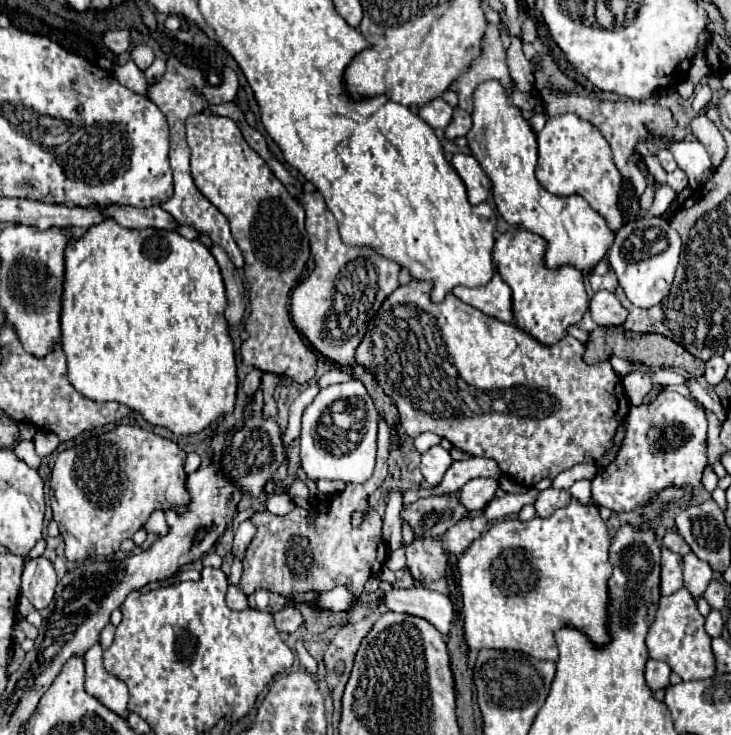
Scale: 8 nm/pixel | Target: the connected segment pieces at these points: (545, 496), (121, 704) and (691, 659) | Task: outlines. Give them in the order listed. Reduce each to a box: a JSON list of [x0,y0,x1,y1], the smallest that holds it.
[[535,488,571,518],[85,644,129,718],[647,588,715,680]]

